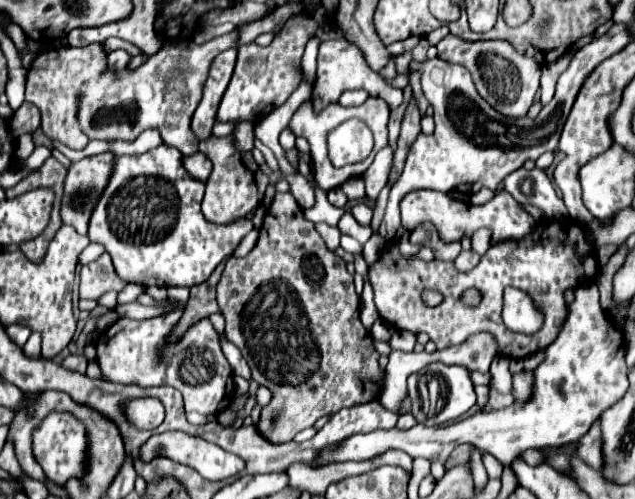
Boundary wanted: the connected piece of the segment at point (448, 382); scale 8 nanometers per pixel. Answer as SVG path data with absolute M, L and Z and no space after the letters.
M440 361L426 365L408 381L408 395L412 399L412 415L418 423L428 427L438 427L446 421L460 419L476 403L474 383L470 371L460 365L444 365Z

